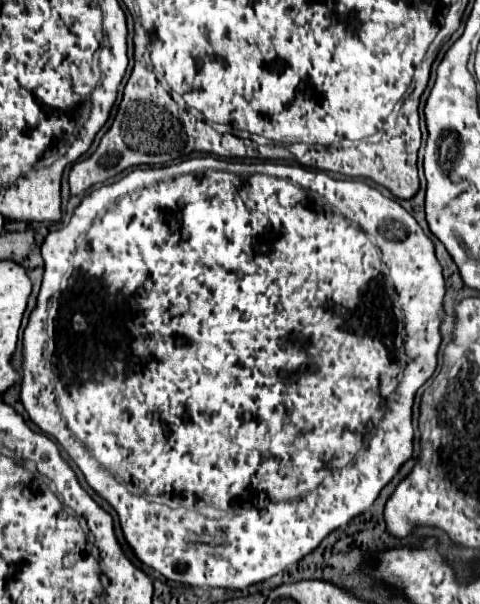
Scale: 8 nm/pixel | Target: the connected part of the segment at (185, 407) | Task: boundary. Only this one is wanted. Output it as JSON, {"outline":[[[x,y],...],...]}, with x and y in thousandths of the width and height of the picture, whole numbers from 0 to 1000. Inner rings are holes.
{"outline":[[[415,258],[415,262],[394,262],[390,268],[365,272],[365,275],[315,275],[315,278],[285,278],[269,285],[260,295],[248,301],[210,308],[206,315],[194,315],[185,325],[169,331],[169,338],[156,344],[148,364],[140,374],[127,381],[102,384],[98,394],[85,404],[85,424],[94,434],[94,450],[90,450],[90,470],[77,490],[77,507],[60,523],[60,536],[48,553],[48,629],[44,629],[44,666],[60,685],[60,692],[102,722],[110,722],[135,748],[152,758],[152,765],[169,775],[177,785],[185,805],[206,815],[248,851],[248,864],[260,884],[260,894],[285,917],[285,924],[335,947],[348,960],[394,967],[394,970],[469,970],[469,974],[510,974],[535,964],[548,964],[581,947],[590,947],[598,937],[619,934],[631,927],[640,917],[648,917],[694,877],[719,871],[727,861],[740,854],[765,848],[790,815],[823,791],[831,775],[856,758],[860,748],[860,702],[858,674],[865,649],[890,632],[890,626],[906,616],[910,609],[910,579],[919,570],[919,553],[915,553],[915,517],[927,490],[927,467],[919,454],[919,440],[906,424],[906,407],[894,397],[894,391],[877,381],[869,364],[819,328],[798,325],[785,311],[754,301],[754,295],[719,291],[719,298],[698,298],[677,285],[656,285],[640,281],[619,272],[565,272],[565,268],[535,268],[535,272],[510,272],[510,268],[469,268],[452,265],[444,258]],[[802,526],[831,526],[829,540],[810,540]],[[98,533],[106,536],[106,560],[98,566]],[[115,573],[131,573],[131,603],[115,583]]]}

